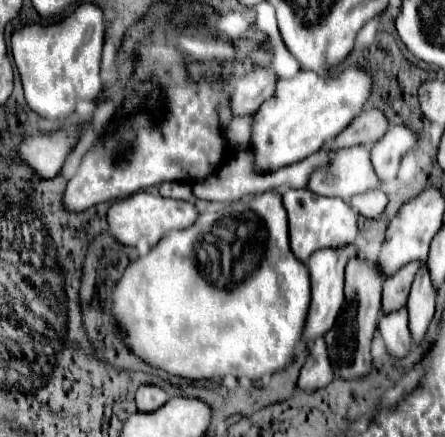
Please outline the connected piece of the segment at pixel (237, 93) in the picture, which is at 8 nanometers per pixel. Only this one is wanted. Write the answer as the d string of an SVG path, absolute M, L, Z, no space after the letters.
M254 66L244 78L238 80L238 88L234 82L230 94L230 108L242 116L256 112L260 104L270 98L270 94L274 94L276 82L278 78L272 66Z

